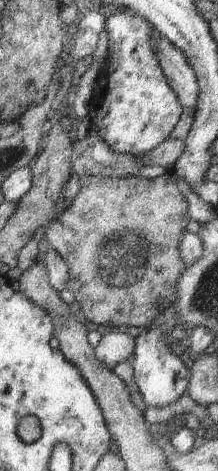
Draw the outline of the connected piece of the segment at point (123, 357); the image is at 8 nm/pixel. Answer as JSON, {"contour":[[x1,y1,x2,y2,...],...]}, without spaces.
{"contour":[[110,331,102,336,95,348,100,363,113,369,117,363,127,361,135,350,135,338,124,331]]}

